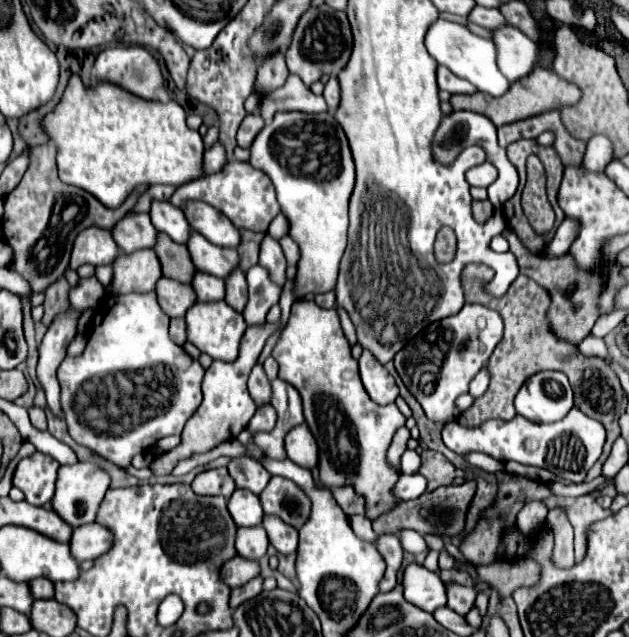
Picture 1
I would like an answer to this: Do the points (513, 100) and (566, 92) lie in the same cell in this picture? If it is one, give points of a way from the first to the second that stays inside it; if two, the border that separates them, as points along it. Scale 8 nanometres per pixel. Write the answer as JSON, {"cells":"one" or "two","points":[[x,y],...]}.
{"cells":"one","points":[[540,100]]}

